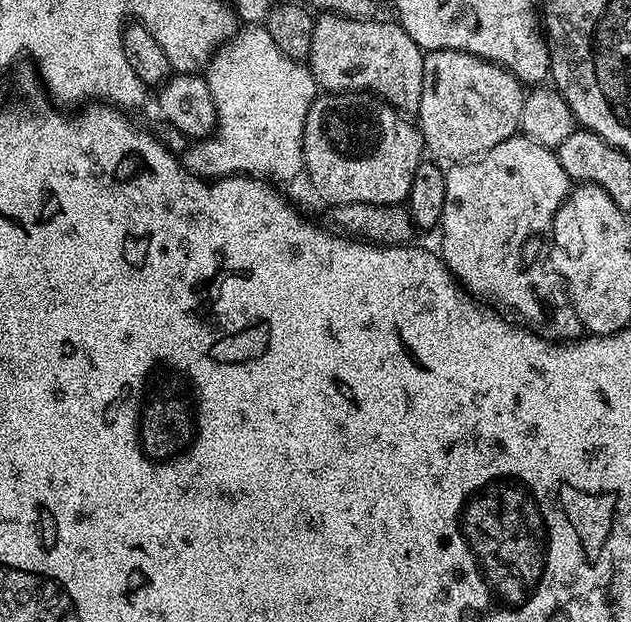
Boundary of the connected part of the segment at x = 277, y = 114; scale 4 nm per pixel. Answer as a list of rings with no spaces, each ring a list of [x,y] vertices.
[[[249,27],[253,29],[245,29],[236,34],[228,43],[221,46],[210,59],[207,68],[204,70],[203,78],[207,83],[207,87],[211,91],[211,99],[215,103],[215,111],[217,112],[217,128],[215,135],[210,135],[204,139],[198,140],[189,150],[186,151],[185,157],[183,153],[183,164],[190,173],[202,179],[216,179],[219,177],[232,177],[234,175],[248,175],[258,179],[268,179],[273,183],[281,183],[277,181],[293,181],[298,176],[302,176],[305,168],[305,160],[303,159],[303,123],[307,123],[307,111],[311,107],[311,103],[319,96],[319,90],[315,79],[311,75],[308,64],[302,63],[300,60],[293,60],[285,57],[283,51],[275,45],[271,35],[265,27]]]

